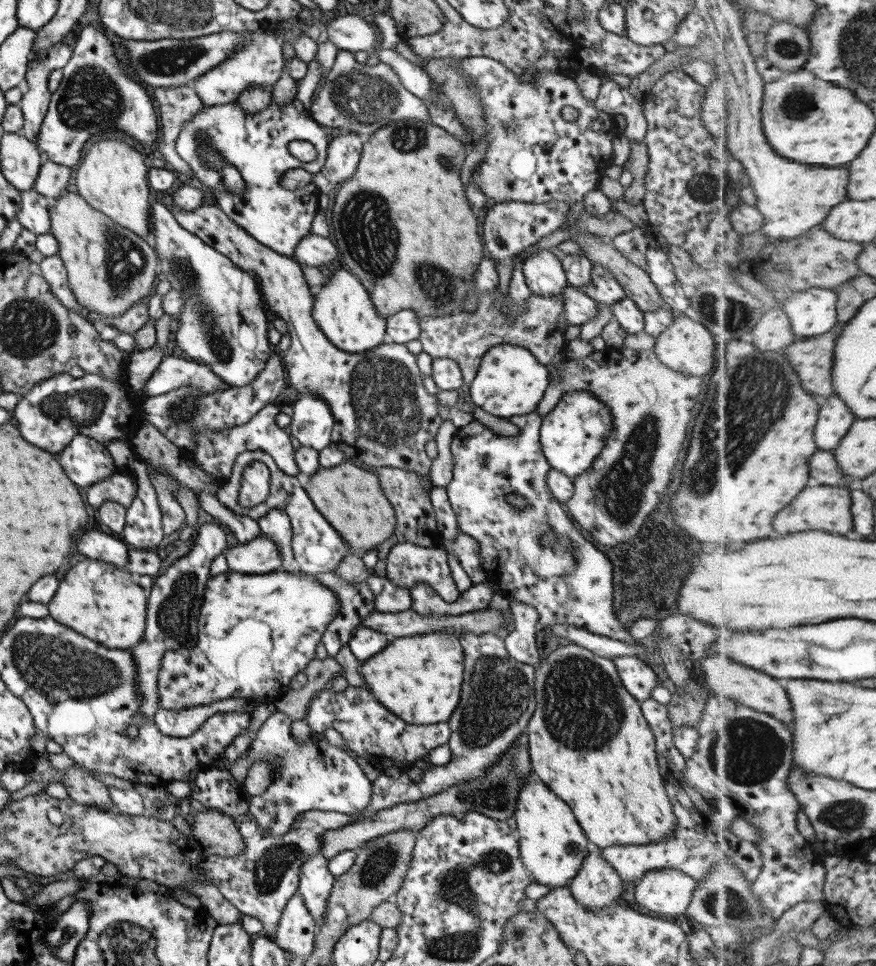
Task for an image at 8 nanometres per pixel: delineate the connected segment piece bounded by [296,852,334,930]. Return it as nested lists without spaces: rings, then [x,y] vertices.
[[[314,852],[299,866],[297,873],[299,884],[296,892],[301,895],[307,911],[313,917],[316,930],[319,930],[319,925],[323,921],[325,901],[334,881],[334,876],[327,870],[327,864],[321,852]]]

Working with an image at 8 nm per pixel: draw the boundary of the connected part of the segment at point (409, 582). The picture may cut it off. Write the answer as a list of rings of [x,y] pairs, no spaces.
[[[407,542],[395,543],[385,557],[385,572],[387,573],[384,577],[397,588],[411,589],[421,582],[421,584],[427,584],[433,592],[437,592],[445,602],[453,602],[462,598],[462,594],[457,591],[451,579],[451,572],[447,565],[447,549],[441,545],[423,548]]]

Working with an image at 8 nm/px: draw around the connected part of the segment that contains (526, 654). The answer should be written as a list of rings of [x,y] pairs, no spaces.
[[[510,600],[509,607],[512,622],[511,631],[503,639],[505,650],[513,660],[535,666],[539,660],[535,647],[537,612],[533,606],[517,600]]]

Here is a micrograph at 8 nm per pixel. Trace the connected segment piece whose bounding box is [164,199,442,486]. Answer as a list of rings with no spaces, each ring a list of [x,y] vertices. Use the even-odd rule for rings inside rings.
[[[210,199],[189,211],[172,205],[164,207],[187,232],[253,276],[270,316],[286,322],[290,344],[280,357],[284,376],[298,394],[313,394],[325,400],[333,417],[330,442],[347,458],[367,452],[367,466],[409,470],[417,476],[427,476],[421,486],[432,486],[429,476],[432,460],[424,446],[427,441],[435,440],[442,419],[437,414],[436,398],[423,387],[415,355],[405,345],[388,341],[364,353],[339,350],[315,325],[312,318],[315,290],[308,286],[302,268],[293,258],[258,244]]]

